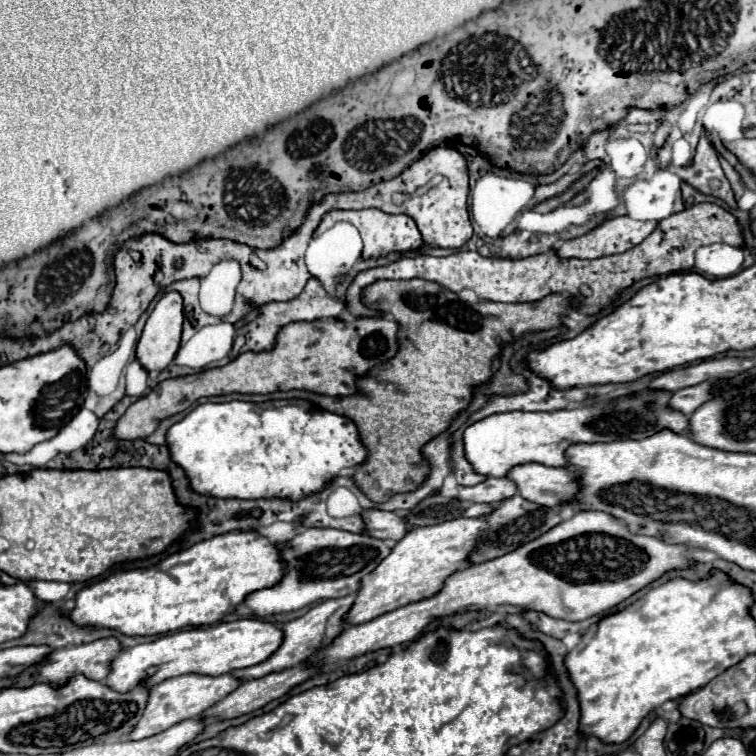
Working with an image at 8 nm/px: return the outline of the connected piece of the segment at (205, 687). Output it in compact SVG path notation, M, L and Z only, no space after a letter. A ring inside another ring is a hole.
M187 673L185 677L167 679L161 685L155 685L151 689L147 709L145 709L137 729L129 735L129 739L145 739L145 737L157 735L161 731L177 725L177 721L185 721L185 717L199 717L205 709L219 703L223 697L233 693L233 689L237 689L239 685L241 685L241 681L237 681L237 677L229 677L229 673L225 673L225 677L201 677L201 673L197 673L197 677L193 677L193 673Z

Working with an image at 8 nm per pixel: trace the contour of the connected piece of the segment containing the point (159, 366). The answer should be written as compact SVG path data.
M171 291L157 301L137 343L137 361L145 371L163 371L173 361L179 349L181 325L183 299Z

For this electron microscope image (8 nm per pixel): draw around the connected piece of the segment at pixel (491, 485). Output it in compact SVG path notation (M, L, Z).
M487 477L479 485L461 487L457 499L473 501L473 503L497 503L497 501L505 501L515 495L517 495L517 485L513 485L513 481L509 481L507 477L503 479Z

